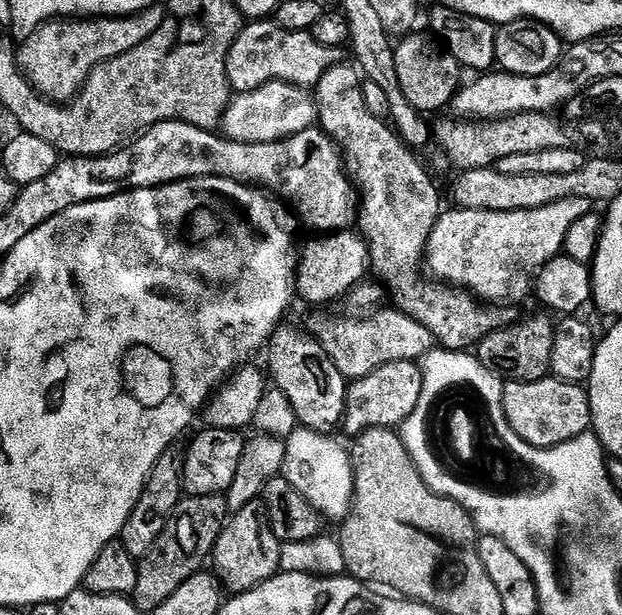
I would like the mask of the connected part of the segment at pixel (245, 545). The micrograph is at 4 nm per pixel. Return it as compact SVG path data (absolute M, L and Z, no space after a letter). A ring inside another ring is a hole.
M262 503L247 504L238 509L235 516L216 535L213 541L213 556L215 552L214 575L220 585L227 588L231 594L242 594L265 583L279 572L279 540L273 534L271 524L267 521L267 509Z

